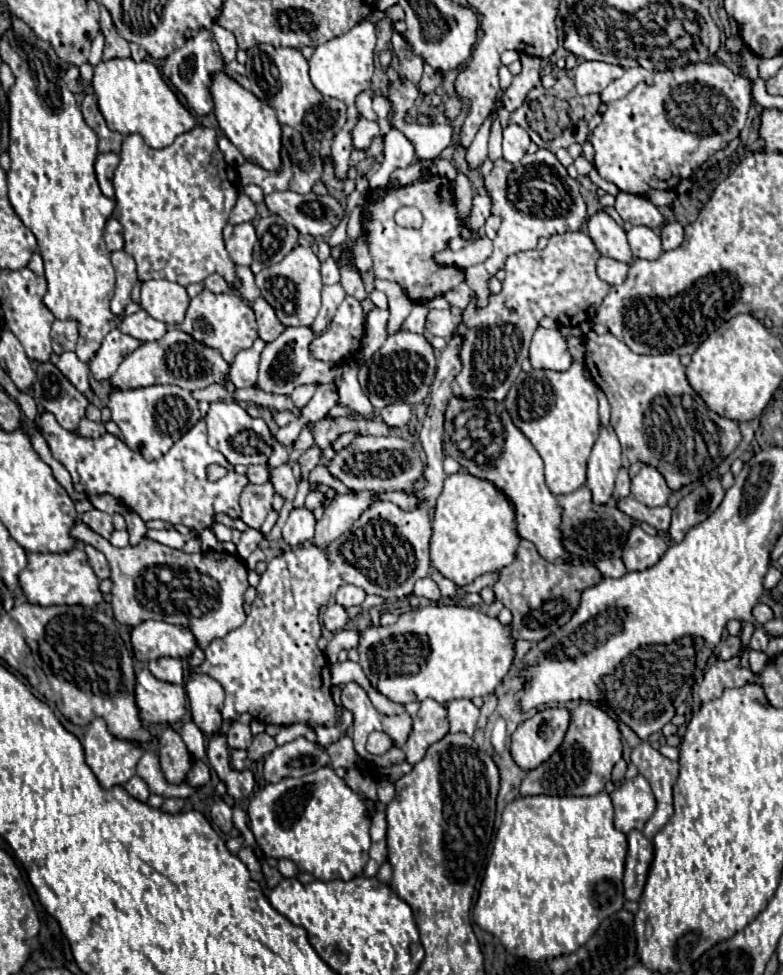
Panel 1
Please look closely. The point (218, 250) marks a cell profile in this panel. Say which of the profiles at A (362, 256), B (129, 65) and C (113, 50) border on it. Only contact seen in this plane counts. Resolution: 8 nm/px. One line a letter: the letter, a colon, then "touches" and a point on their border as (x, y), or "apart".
A: apart
B: touches (162, 147)
C: apart

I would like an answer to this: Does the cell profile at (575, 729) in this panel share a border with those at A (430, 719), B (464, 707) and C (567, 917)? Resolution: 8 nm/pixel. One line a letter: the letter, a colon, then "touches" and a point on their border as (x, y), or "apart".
A: apart
B: apart
C: touches (562, 795)

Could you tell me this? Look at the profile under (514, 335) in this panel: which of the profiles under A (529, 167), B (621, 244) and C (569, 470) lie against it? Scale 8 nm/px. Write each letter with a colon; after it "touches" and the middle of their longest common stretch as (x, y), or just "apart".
A: touches (516, 253)
B: touches (592, 241)
C: touches (511, 386)

